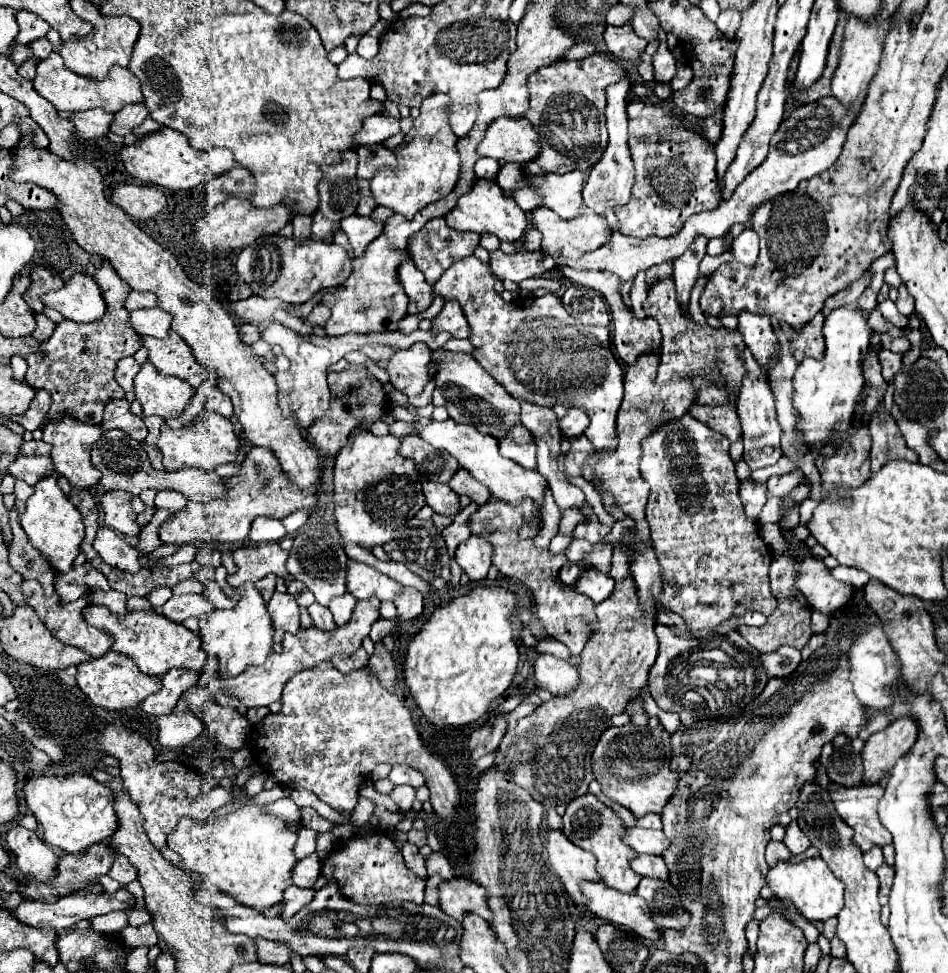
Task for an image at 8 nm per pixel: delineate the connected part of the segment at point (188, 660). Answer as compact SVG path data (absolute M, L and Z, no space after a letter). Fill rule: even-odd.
M96 604L86 606L82 614L90 626L98 626L114 638L112 650L130 656L136 662L136 666L148 676L164 676L172 668L190 668L200 672L206 664L206 652L202 648L200 636L196 636L182 624L168 620L162 614L126 612L124 616L116 616L106 606L96 606Z

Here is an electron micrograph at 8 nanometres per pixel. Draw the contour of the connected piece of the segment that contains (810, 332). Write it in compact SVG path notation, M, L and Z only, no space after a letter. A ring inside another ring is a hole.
M818 314L812 324L806 324L804 330L800 332L792 332L788 330L788 326L782 326L784 336L788 336L788 340L792 342L792 356L800 362L804 358L814 358L820 360L820 356L824 356L824 336L822 336L822 324L824 324L824 316Z

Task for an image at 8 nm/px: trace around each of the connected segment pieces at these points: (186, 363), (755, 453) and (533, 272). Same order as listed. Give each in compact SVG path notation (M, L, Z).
M172 330L164 340L144 336L142 346L150 352L150 362L160 374L182 378L192 388L198 388L200 382L208 376L208 372L192 356L190 348L184 344L184 340Z
M742 350L740 358L744 360L746 376L742 380L742 388L740 388L736 408L738 408L738 416L740 416L740 422L742 422L742 430L744 430L744 436L742 436L744 438L744 460L752 470L758 470L758 468L764 468L764 466L772 466L780 460L780 456L782 456L782 448L780 448L782 430L780 430L780 424L776 420L774 394L772 394L772 388L766 380L762 366L754 360L754 356L748 350Z
M496 250L490 254L490 264L494 264L496 276L500 280L504 278L516 278L516 284L520 282L520 276L534 278L540 274L546 274L554 268L556 260L548 256L544 250L540 252L516 252L516 254L504 254L502 250Z

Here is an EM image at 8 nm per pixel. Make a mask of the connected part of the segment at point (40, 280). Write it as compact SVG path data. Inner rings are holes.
M34 266L34 268L30 270L30 280L32 280L32 284L28 286L28 292L24 294L24 300L26 300L26 304L28 304L34 312L42 312L42 310L44 310L44 304L42 304L42 300L40 300L40 296L42 296L44 292L58 290L58 288L64 286L62 278L56 276L56 274L52 274L46 266Z

